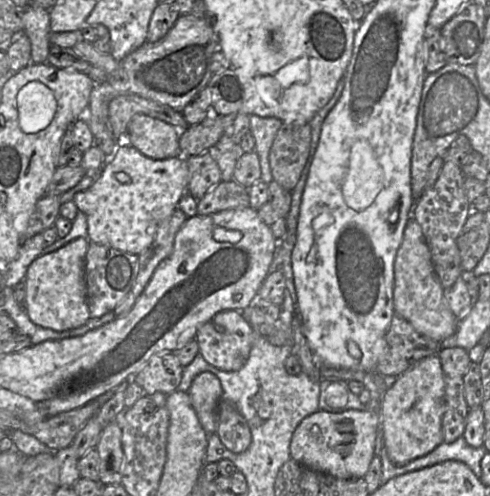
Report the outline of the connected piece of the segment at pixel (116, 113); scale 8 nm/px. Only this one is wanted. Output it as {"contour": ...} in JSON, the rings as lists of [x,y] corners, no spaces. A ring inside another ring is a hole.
{"contour":[[[121,95],[112,99],[108,105],[113,135],[119,137],[117,145],[123,142],[129,121],[137,114],[158,118],[176,127],[179,131],[185,131],[189,127],[182,112],[137,95]]]}

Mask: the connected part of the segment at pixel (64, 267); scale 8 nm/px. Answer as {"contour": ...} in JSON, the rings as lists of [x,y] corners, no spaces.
{"contour":[[[78,237],[58,250],[41,254],[28,267],[24,281],[24,310],[41,327],[65,331],[85,324],[90,318],[86,296],[85,258],[89,240]]]}

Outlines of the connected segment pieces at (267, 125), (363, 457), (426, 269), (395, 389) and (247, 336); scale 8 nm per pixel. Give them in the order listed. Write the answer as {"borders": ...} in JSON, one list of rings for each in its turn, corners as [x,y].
{"borders":[[[[250,116],[250,132],[255,140],[255,152],[259,156],[261,167],[261,180],[266,184],[273,181],[269,153],[273,141],[283,125],[283,122],[276,117]]],[[[318,410],[296,427],[290,443],[290,457],[311,469],[342,479],[364,478],[374,457],[379,413],[359,410]]],[[[410,217],[394,262],[394,311],[421,335],[442,342],[456,332],[458,323],[458,318],[447,305],[443,291],[434,271],[430,249],[421,226]]],[[[437,355],[421,359],[399,375],[394,385],[386,390],[381,405],[384,444],[390,461],[405,465],[444,443],[442,417],[445,410],[445,381]]],[[[223,310],[202,324],[195,335],[199,352],[207,363],[223,371],[237,371],[247,361],[253,343],[253,328],[241,311]]]]}

